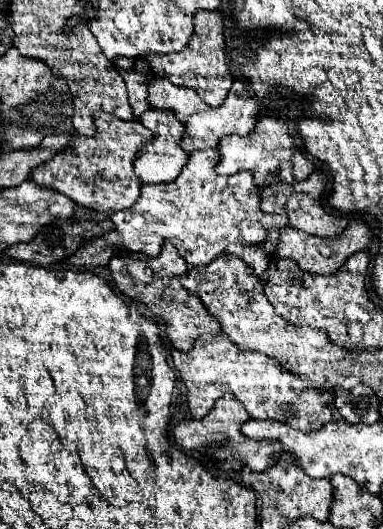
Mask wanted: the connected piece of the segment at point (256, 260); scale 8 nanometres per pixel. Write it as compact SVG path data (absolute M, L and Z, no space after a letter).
M231 245L227 247L225 255L237 255L241 257L253 271L255 275L263 275L263 271L267 269L267 263L269 263L269 255L265 255L261 249L257 247L245 247L245 245Z

